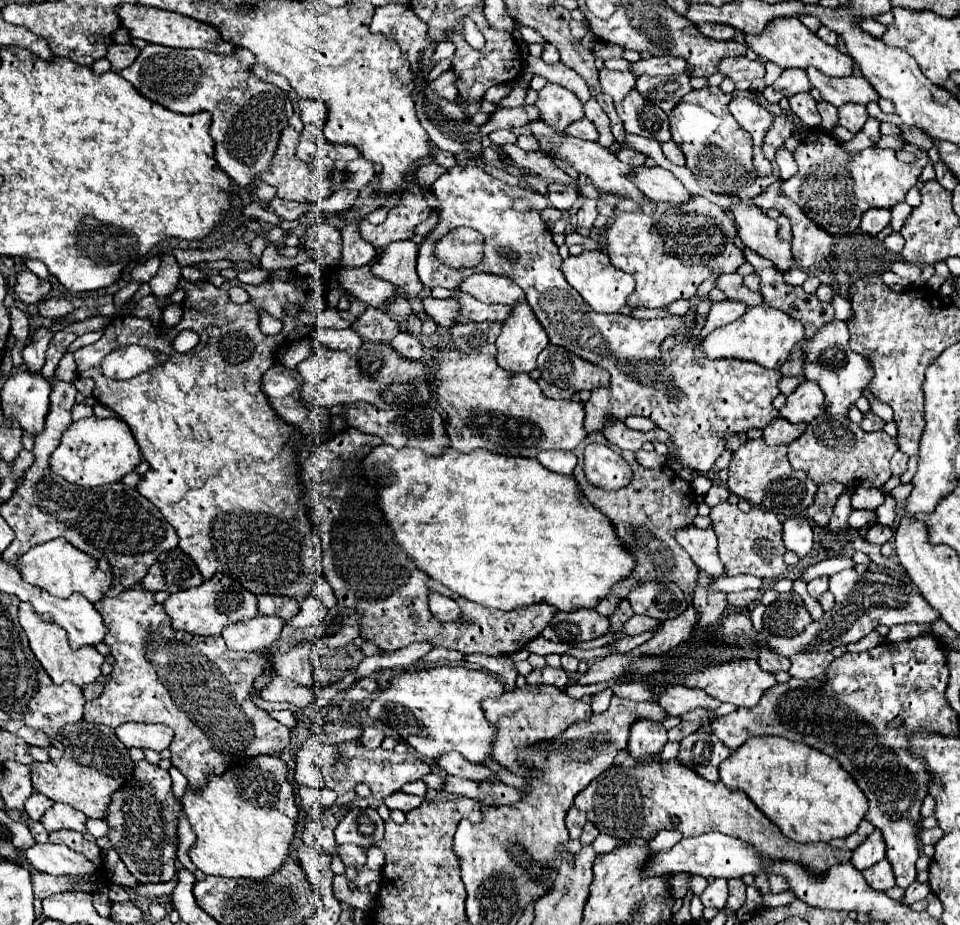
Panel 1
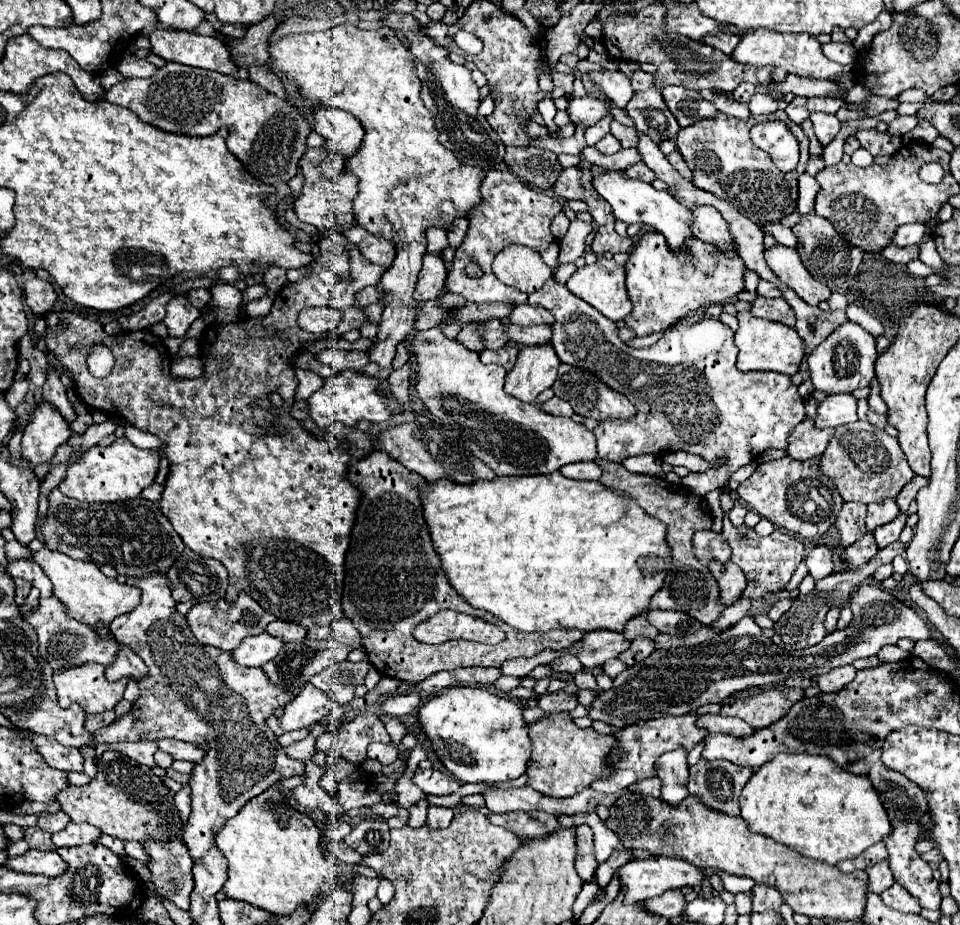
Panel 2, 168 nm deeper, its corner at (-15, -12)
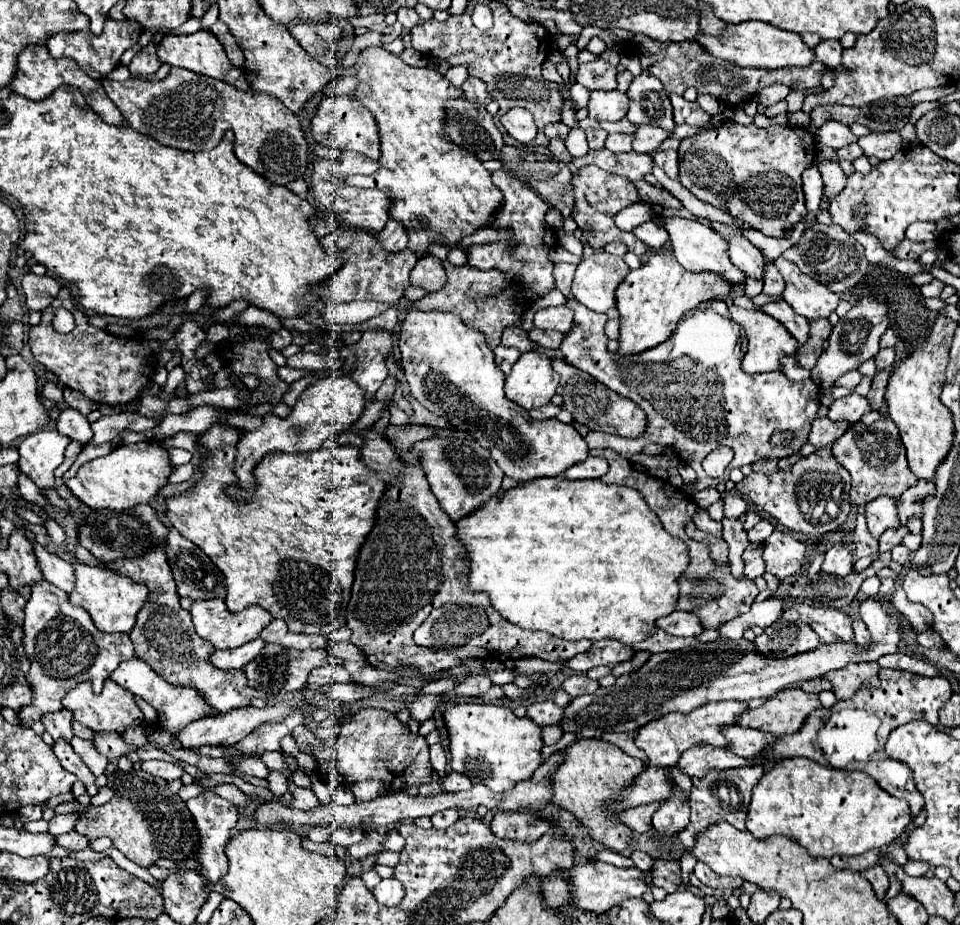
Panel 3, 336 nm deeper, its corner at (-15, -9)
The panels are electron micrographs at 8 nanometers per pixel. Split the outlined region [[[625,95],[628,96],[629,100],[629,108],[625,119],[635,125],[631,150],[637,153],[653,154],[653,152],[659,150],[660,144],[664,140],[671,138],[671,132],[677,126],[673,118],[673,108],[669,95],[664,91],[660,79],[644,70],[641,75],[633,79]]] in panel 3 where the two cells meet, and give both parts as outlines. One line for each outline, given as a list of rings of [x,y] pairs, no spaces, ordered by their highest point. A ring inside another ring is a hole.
[[[643,70],[641,75],[633,79],[625,95],[628,96],[629,100],[625,119],[628,119],[633,125],[655,125],[671,132],[676,128],[677,124],[673,118],[673,108],[669,95],[664,91],[664,86],[657,77]]]
[[[637,125],[632,136],[631,150],[637,153],[653,154],[659,150],[664,140],[671,138],[671,131],[655,125]]]

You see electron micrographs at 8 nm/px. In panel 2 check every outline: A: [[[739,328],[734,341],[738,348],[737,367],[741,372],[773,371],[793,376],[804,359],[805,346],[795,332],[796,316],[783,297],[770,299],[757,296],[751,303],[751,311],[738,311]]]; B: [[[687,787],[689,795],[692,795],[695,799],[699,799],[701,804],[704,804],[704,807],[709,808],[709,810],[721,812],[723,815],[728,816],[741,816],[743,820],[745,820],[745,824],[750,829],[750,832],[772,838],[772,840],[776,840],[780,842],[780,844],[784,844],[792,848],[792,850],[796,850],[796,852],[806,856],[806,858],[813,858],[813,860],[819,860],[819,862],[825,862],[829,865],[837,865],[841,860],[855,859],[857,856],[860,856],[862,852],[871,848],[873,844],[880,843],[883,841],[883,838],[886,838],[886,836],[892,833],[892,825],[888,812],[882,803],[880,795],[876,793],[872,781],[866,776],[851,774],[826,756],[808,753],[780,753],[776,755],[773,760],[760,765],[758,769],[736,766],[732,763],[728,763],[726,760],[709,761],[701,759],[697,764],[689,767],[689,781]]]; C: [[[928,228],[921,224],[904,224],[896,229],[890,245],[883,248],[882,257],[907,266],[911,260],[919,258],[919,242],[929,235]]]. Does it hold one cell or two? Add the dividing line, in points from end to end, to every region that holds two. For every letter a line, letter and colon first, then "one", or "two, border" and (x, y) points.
A: two, border (750, 313), (758, 317), (779, 321), (794, 328)
B: two, border (755, 769), (741, 789), (738, 801), (741, 815)
C: two, border (890, 243), (901, 246), (918, 245)

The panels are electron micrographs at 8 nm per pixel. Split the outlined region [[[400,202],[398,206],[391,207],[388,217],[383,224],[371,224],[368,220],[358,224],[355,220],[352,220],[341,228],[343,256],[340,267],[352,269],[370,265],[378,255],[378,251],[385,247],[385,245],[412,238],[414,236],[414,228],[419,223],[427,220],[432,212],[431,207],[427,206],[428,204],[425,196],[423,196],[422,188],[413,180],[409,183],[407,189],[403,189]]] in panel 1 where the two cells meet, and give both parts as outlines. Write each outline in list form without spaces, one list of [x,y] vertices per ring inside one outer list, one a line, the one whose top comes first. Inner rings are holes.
[[[413,180],[407,189],[403,189],[400,202],[398,206],[391,207],[383,224],[371,224],[368,220],[358,224],[361,238],[378,251],[391,242],[412,238],[414,228],[427,220],[432,212],[422,188]]]
[[[352,220],[340,231],[343,239],[343,256],[340,267],[352,269],[370,265],[378,255],[378,250],[366,242],[364,238],[361,238],[358,223]]]

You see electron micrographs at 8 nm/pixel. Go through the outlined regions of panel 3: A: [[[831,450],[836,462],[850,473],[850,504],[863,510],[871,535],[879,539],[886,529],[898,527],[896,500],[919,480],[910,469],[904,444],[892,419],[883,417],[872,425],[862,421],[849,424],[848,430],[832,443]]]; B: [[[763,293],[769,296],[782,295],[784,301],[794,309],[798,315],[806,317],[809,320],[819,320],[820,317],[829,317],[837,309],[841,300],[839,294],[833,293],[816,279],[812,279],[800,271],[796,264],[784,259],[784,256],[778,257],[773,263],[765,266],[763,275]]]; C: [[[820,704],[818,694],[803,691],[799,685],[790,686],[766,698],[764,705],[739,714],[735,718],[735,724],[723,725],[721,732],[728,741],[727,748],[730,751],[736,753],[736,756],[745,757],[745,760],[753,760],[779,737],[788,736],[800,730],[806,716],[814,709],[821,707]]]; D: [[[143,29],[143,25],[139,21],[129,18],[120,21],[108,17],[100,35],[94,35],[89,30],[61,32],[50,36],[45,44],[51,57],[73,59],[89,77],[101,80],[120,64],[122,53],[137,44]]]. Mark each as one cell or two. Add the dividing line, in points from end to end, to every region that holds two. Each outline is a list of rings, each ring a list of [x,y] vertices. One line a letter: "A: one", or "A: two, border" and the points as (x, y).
A: two, border (895, 500), (887, 495), (875, 496), (861, 508)
B: two, border (773, 263), (784, 281), (782, 294)
C: two, border (735, 724), (771, 732), (778, 738)
D: one

